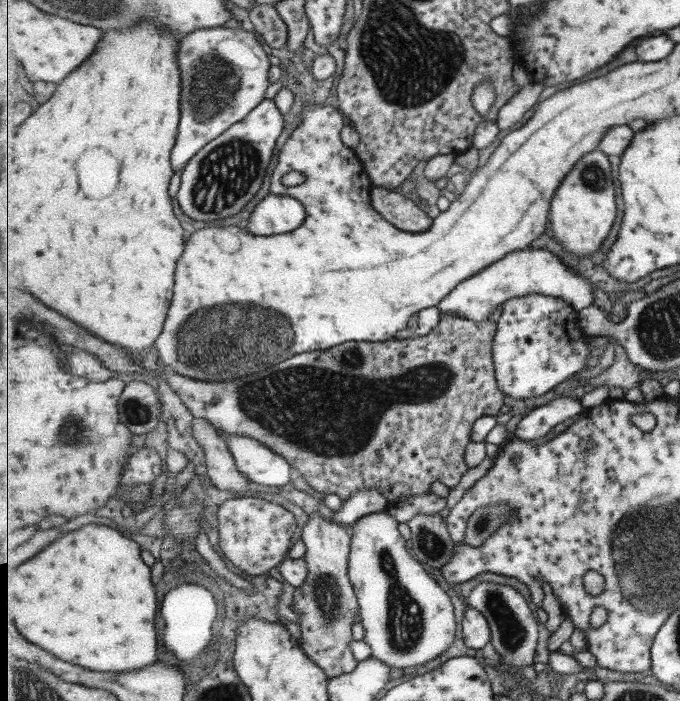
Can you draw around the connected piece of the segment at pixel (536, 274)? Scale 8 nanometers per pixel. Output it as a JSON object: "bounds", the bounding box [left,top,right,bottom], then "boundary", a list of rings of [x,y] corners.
{"bounds":[438,247,595,322],"boundary":[[[529,247],[508,254],[479,274],[460,282],[438,307],[443,313],[458,314],[469,320],[481,322],[486,321],[495,308],[503,306],[505,302],[513,298],[545,295],[563,299],[569,302],[573,309],[580,311],[593,306],[594,289],[595,286],[589,280],[567,269],[557,254],[542,247],[539,249]]]}

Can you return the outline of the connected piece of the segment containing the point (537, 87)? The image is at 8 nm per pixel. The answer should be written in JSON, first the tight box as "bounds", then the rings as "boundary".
{"bounds":[496,80,543,130],"boundary":[[[533,80],[521,89],[503,108],[496,120],[496,130],[512,130],[513,127],[523,120],[525,114],[538,104],[539,97],[543,94],[542,84]]]}

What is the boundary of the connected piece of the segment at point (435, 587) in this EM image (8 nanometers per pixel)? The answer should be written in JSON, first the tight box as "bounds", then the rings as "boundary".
{"bounds":[348,510,458,669],"boundary":[[[372,510],[369,514],[361,517],[351,527],[354,530],[352,533],[352,551],[350,552],[348,562],[348,575],[356,589],[356,595],[360,603],[360,622],[364,627],[364,642],[370,647],[372,653],[370,657],[379,659],[387,665],[391,665],[397,669],[407,669],[411,666],[419,666],[428,663],[432,663],[433,660],[445,655],[453,647],[456,642],[458,631],[458,620],[455,618],[455,610],[453,610],[453,602],[449,598],[449,594],[437,584],[431,574],[427,573],[427,570],[421,566],[421,561],[418,561],[415,556],[412,555],[412,550],[407,549],[405,546],[406,538],[400,531],[400,522],[392,515],[389,510],[378,511]]]}

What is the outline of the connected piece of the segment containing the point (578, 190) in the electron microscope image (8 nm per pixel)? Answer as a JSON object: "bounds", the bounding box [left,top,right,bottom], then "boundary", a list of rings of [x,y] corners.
{"bounds":[550,149,617,258],"boundary":[[[601,149],[586,155],[565,178],[553,200],[550,217],[553,239],[560,243],[566,252],[585,258],[601,250],[601,244],[605,242],[617,220],[617,200],[611,164],[609,156]]]}

